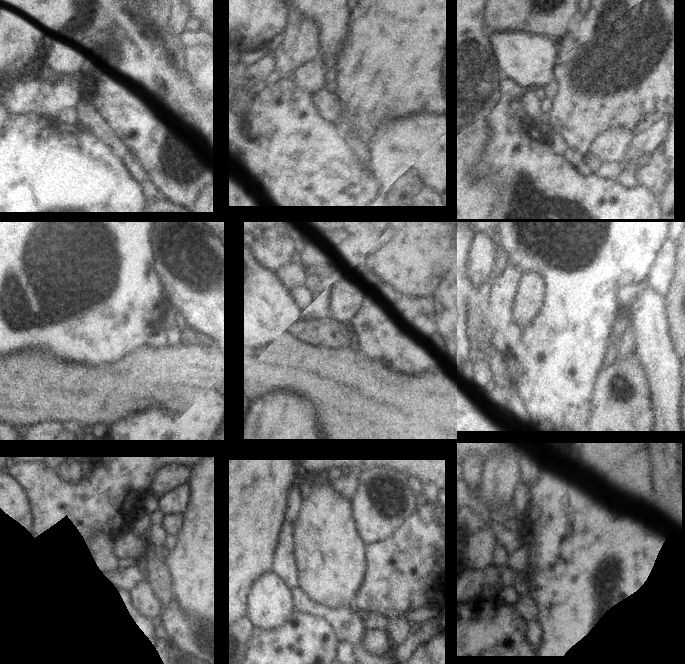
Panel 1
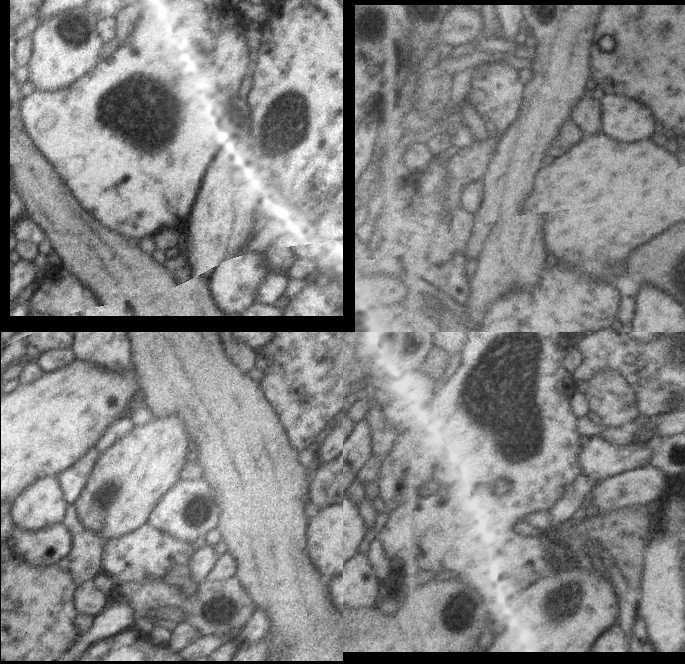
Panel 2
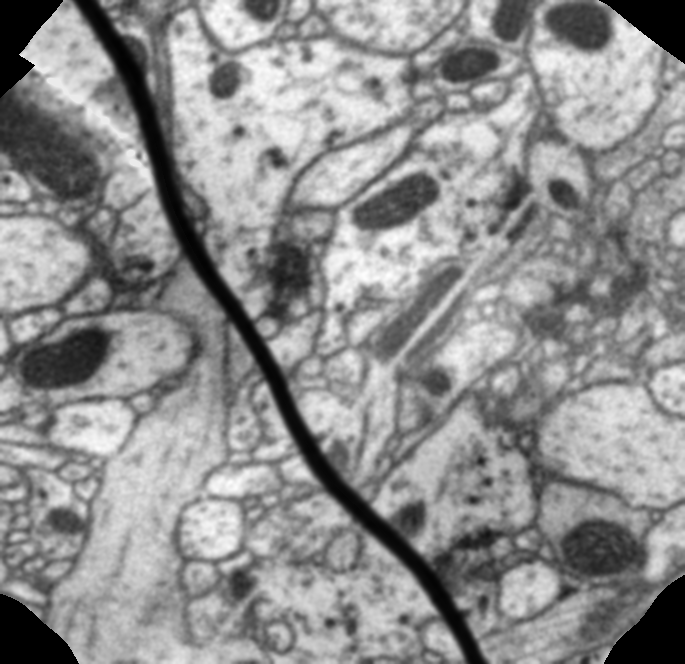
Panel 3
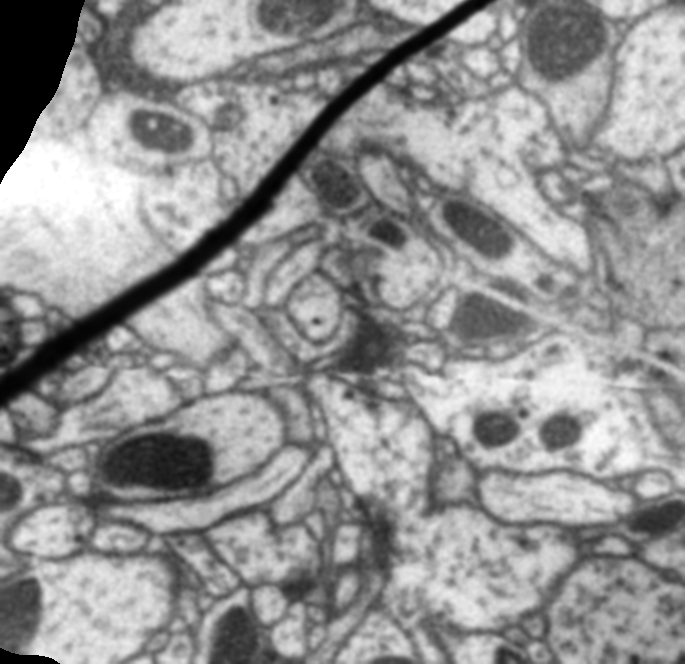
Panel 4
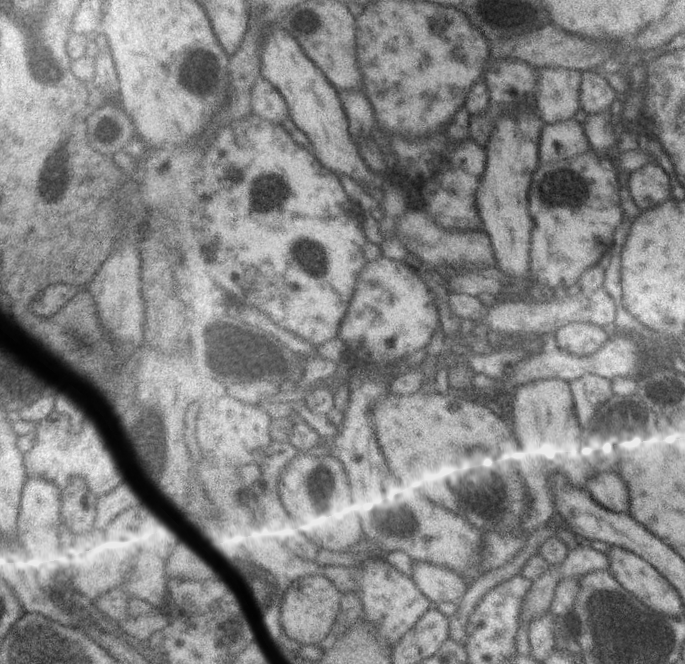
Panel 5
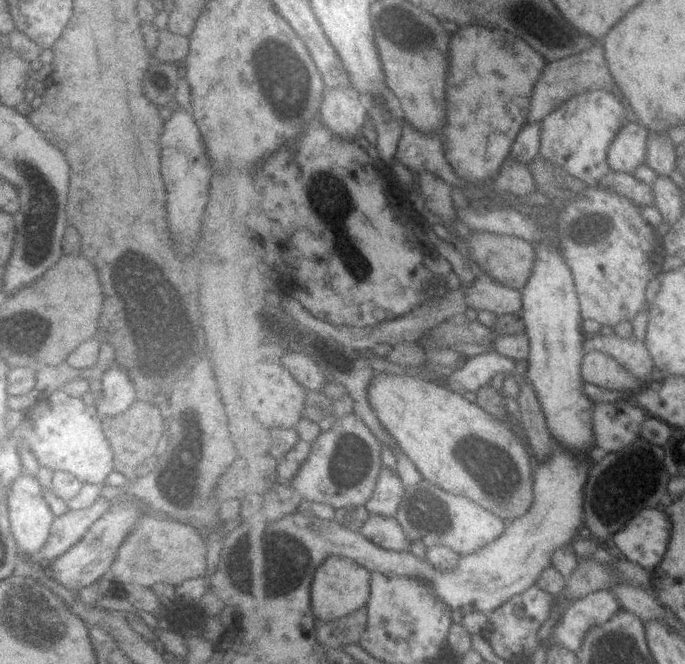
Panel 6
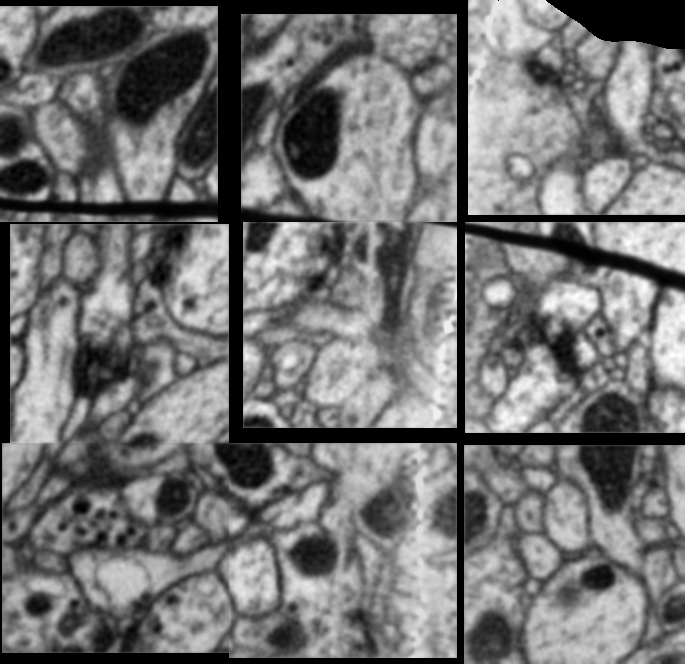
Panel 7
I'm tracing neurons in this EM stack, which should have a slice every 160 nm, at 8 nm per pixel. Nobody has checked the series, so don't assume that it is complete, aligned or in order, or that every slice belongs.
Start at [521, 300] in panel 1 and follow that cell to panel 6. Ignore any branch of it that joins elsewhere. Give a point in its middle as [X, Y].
[158, 550]

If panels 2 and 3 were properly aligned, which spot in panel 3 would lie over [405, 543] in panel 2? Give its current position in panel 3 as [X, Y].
[256, 581]

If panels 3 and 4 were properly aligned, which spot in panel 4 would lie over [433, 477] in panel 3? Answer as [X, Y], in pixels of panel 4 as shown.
[467, 169]

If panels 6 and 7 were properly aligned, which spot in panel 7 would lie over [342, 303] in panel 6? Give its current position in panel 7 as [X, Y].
[269, 279]

